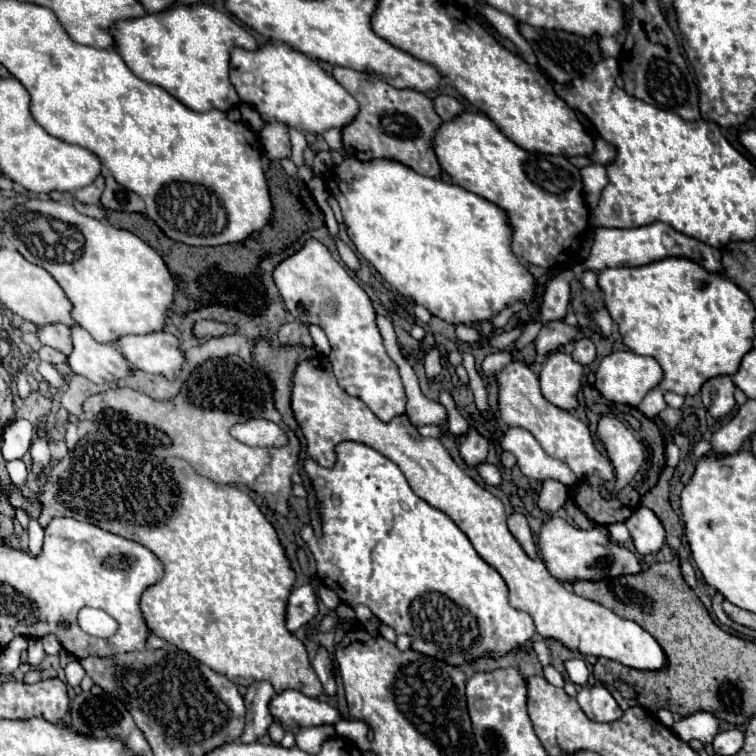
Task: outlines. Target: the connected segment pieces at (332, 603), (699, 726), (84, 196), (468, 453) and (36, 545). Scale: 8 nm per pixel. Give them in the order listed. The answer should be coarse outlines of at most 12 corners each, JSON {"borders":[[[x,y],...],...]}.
{"borders":[[[320,587],[318,595],[330,611],[340,605],[338,595],[328,587]],[[698,711],[674,723],[682,741],[712,743],[720,719]],[[100,175],[88,187],[74,191],[72,197],[84,205],[98,205],[104,191]],[[474,427],[460,443],[460,457],[476,469],[486,461],[488,441]],[[36,519],[30,521],[30,555],[42,553],[44,529]]]}

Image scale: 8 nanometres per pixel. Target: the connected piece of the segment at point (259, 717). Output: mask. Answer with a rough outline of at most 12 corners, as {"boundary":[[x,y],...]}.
{"boundary":[[256,681],[244,697],[246,725],[238,739],[254,743],[274,717],[268,711],[274,689]]}

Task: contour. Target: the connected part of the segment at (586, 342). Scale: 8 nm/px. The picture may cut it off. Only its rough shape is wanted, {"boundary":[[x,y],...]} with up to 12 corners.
{"boundary":[[590,339],[574,343],[572,359],[590,365],[596,359],[596,347]]}

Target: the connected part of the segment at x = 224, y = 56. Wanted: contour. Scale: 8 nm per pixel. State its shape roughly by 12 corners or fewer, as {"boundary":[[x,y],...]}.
{"boundary":[[204,3],[118,21],[116,49],[188,109],[240,105],[230,51],[258,49]]}

